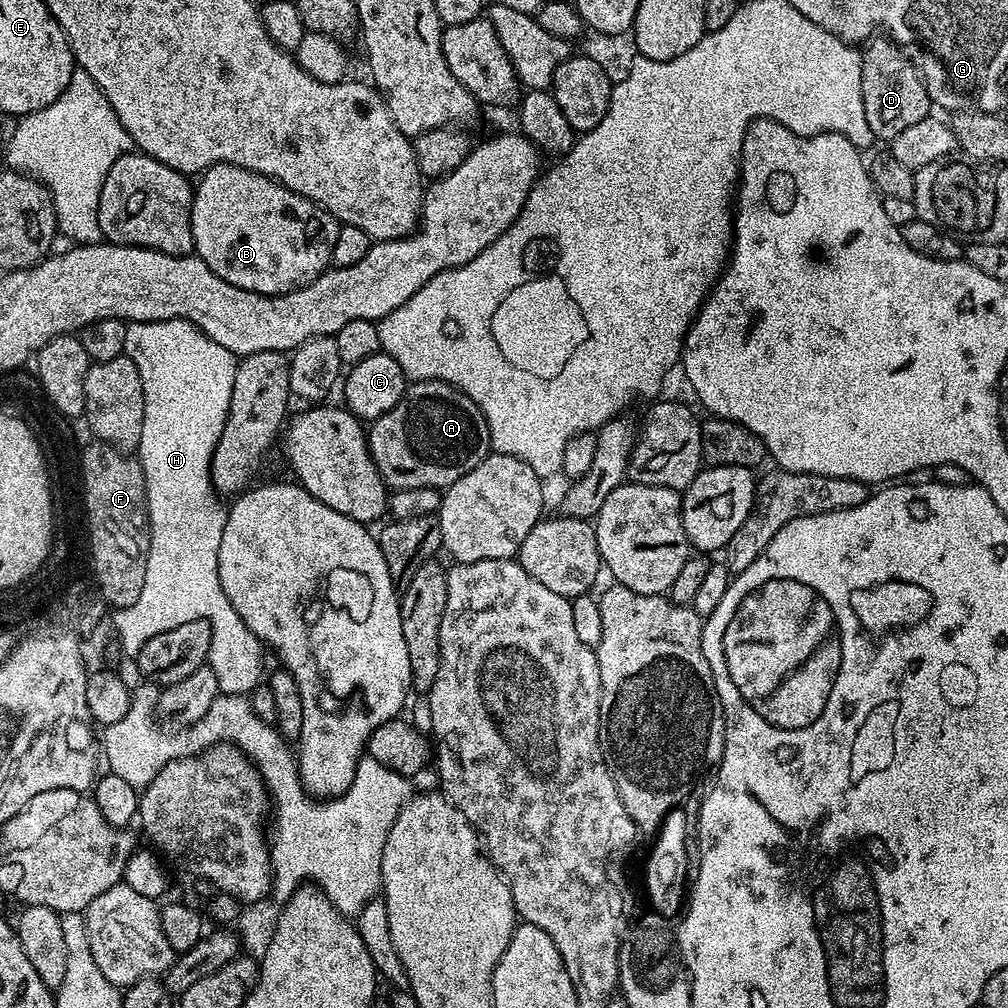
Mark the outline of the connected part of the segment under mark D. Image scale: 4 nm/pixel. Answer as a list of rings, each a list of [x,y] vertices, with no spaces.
[[[876,34],[867,41],[860,57],[862,66],[862,106],[866,106],[866,122],[870,122],[873,137],[890,142],[902,130],[922,122],[933,111],[928,87],[920,69],[912,63],[911,55],[895,40],[884,34]]]

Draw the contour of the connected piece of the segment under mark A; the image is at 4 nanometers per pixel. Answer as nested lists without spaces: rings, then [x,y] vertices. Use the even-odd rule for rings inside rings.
[[[417,380],[407,385],[402,399],[386,414],[371,421],[367,429],[368,449],[374,466],[389,489],[449,488],[462,474],[474,470],[492,452],[490,426],[480,407],[453,384],[441,380]]]

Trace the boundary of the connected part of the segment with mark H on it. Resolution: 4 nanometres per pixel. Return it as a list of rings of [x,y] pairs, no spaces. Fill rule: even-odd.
[[[155,320],[129,323],[124,355],[128,356],[142,378],[144,417],[138,459],[146,482],[148,502],[160,502],[164,510],[148,510],[148,514],[166,514],[168,530],[180,526],[226,526],[228,508],[212,486],[212,455],[218,446],[222,426],[230,410],[230,394],[234,390],[237,357],[226,346],[218,346],[189,320]]]

